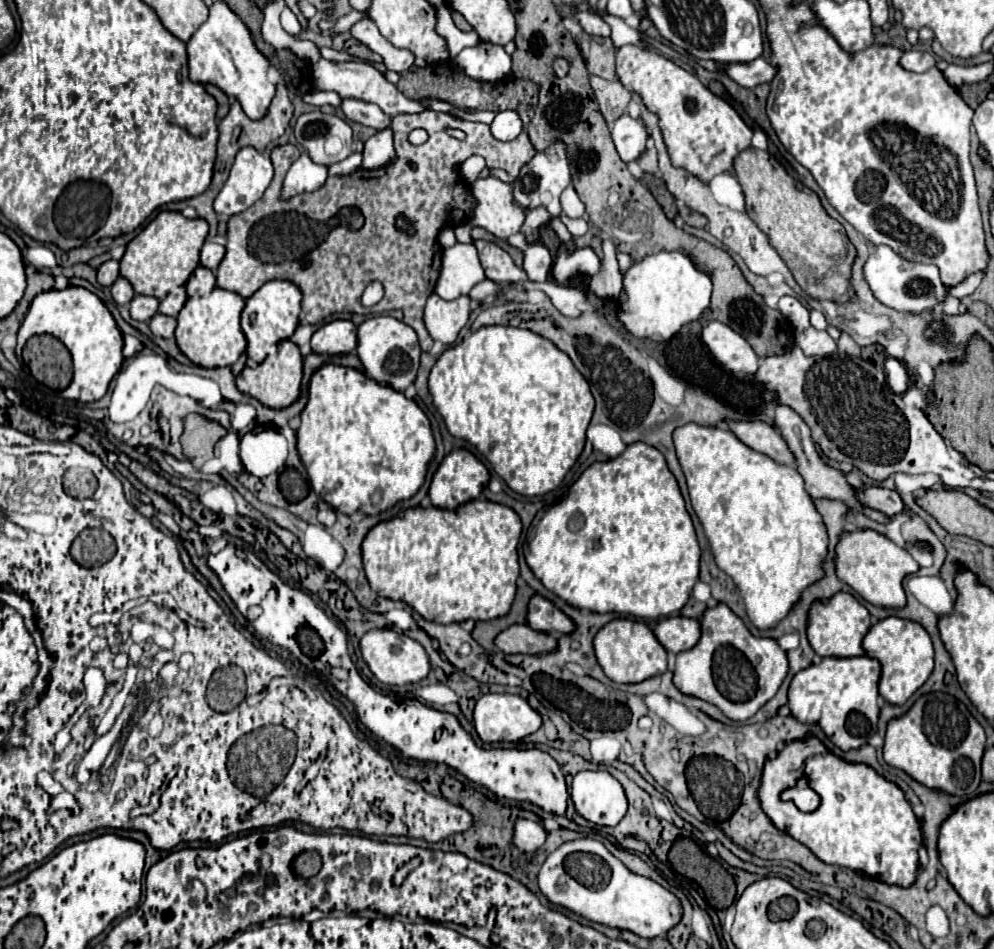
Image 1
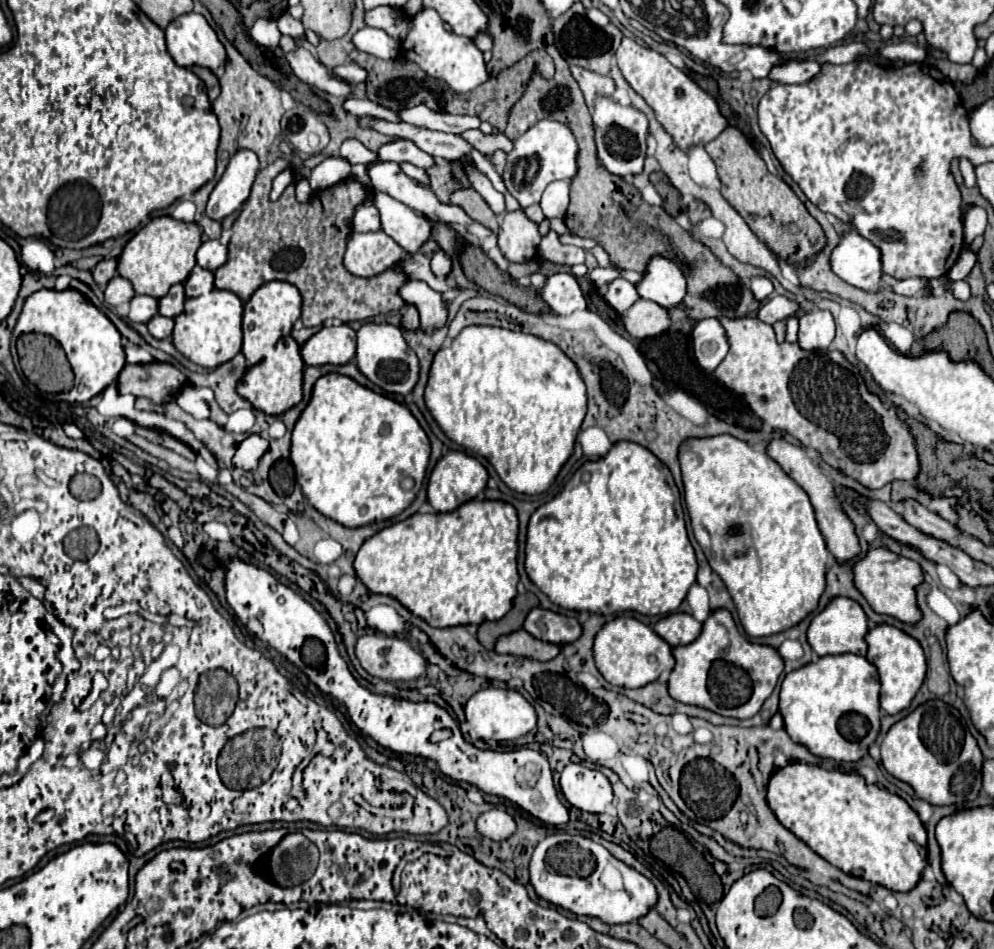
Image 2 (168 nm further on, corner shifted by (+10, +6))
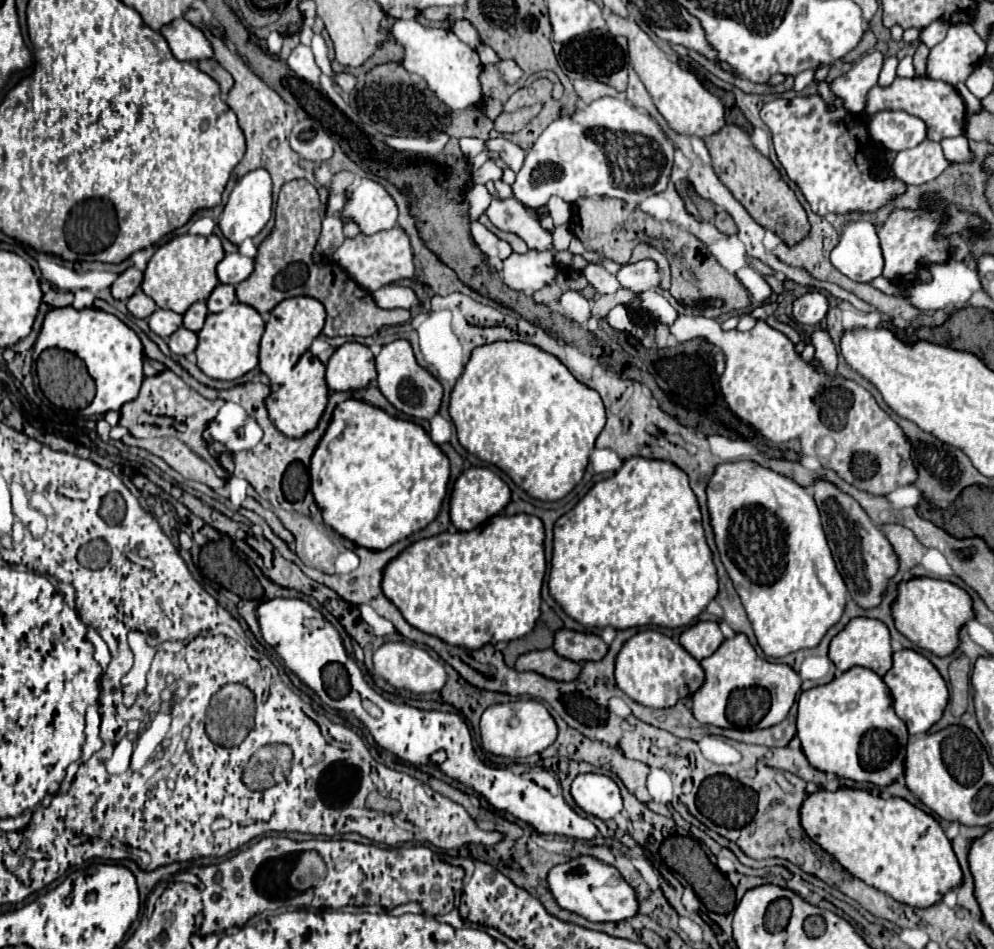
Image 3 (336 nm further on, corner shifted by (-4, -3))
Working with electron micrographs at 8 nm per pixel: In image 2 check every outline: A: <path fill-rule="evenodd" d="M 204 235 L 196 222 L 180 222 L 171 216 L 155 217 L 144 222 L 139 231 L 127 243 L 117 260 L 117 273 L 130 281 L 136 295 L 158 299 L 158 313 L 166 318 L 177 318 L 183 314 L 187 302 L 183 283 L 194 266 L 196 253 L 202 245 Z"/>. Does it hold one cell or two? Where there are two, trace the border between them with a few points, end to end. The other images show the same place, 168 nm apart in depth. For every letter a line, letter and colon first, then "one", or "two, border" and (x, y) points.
A: two, border (182, 284), (176, 283), (158, 299)

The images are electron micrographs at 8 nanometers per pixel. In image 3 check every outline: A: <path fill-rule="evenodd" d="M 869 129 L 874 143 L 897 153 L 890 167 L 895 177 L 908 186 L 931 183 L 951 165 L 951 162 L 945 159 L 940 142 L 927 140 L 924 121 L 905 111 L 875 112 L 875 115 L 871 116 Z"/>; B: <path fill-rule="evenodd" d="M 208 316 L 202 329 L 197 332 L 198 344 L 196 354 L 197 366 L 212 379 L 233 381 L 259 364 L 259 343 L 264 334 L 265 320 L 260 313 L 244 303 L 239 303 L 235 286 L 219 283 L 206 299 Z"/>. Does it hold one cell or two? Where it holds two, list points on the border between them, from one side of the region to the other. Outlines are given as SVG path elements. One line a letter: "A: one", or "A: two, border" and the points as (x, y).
A: two, border (926, 140), (924, 139), (917, 145), (905, 148), (897, 153)
B: two, border (237, 300), (218, 312), (208, 312)

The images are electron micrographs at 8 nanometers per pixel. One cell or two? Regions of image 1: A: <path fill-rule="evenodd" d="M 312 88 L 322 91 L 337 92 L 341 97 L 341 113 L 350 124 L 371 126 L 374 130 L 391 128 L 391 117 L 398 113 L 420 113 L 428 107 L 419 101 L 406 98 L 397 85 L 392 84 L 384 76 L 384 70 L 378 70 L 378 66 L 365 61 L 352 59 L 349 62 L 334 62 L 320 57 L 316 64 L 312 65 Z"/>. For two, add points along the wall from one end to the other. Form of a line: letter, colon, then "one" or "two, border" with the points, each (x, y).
A: two, border (341, 98), (355, 97), (366, 102), (375, 103), (390, 117)

